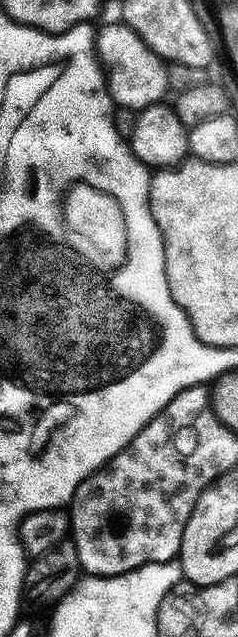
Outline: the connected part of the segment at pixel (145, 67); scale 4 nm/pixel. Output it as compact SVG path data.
M125 23L118 25L106 25L99 28L96 33L96 52L98 63L106 74L106 88L110 90L110 100L115 106L123 105L135 111L147 109L150 105L159 104L162 97L168 93L167 62L163 61L158 54L136 35Z

